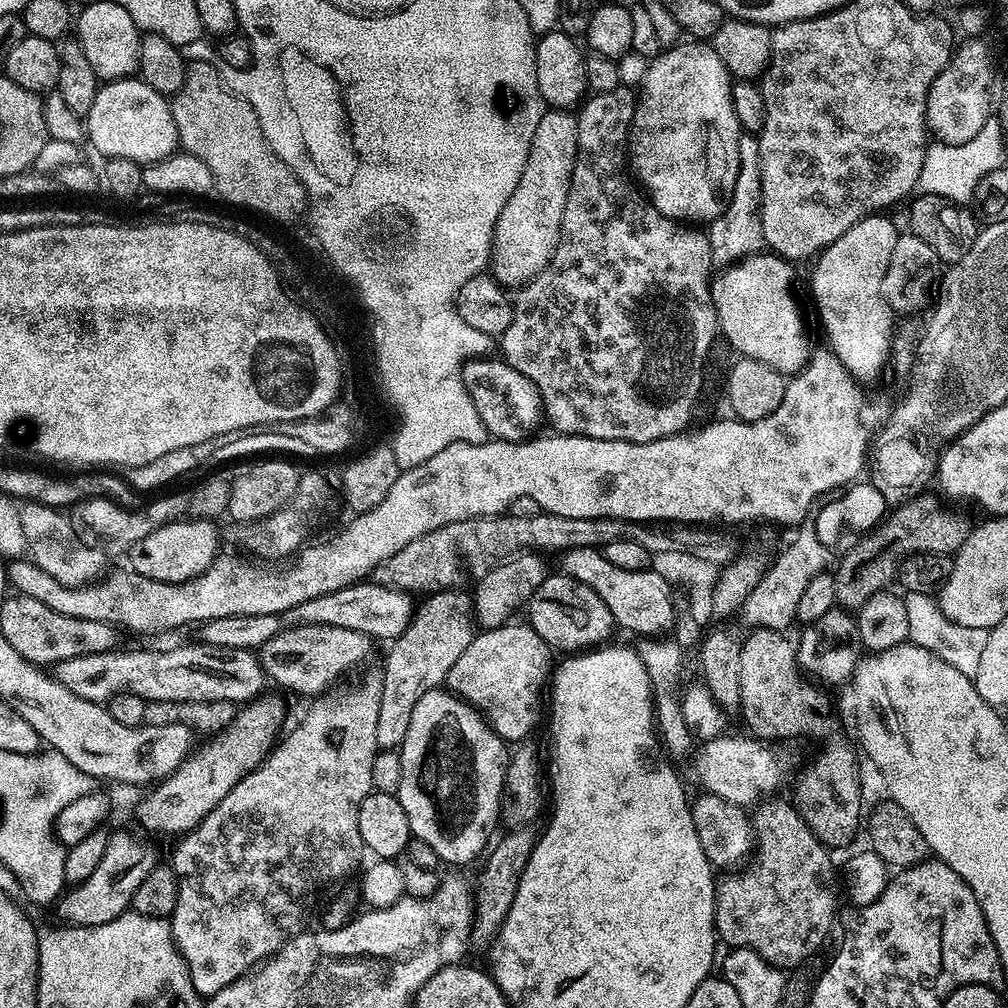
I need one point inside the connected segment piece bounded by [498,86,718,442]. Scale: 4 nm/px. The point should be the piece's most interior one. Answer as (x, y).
(613, 332)

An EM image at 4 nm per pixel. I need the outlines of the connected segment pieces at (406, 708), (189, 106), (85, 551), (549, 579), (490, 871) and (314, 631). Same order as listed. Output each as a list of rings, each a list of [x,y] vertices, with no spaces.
[[[464,590],[433,592],[425,595],[413,611],[412,620],[396,640],[387,645],[384,677],[380,680],[378,706],[378,746],[396,750],[404,743],[412,726],[412,716],[421,707],[424,695],[435,692],[447,681],[450,666],[458,662],[462,650],[474,635],[474,606]]]
[[[196,60],[187,65],[184,70],[184,81],[171,97],[172,113],[174,114],[174,126],[178,130],[178,144],[181,149],[194,158],[202,158],[212,175],[215,195],[220,195],[228,204],[237,204],[240,208],[249,208],[252,212],[261,212],[272,220],[281,220],[288,224],[291,220],[301,219],[302,213],[308,206],[308,195],[302,186],[302,182],[289,168],[274,150],[266,142],[262,134],[262,126],[258,122],[258,114],[247,104],[244,97],[226,87],[225,81],[220,80],[216,68],[207,64],[204,60]]]
[[[24,502],[19,505],[22,534],[26,534],[27,555],[46,574],[58,578],[60,584],[82,586],[93,581],[106,562],[104,552],[95,547],[87,548],[80,541],[78,533],[72,529],[72,524],[63,516],[63,511],[50,505]]]
[[[563,574],[545,575],[542,586],[534,590],[534,594],[526,605],[527,623],[532,629],[547,642],[548,647],[553,650],[561,648],[564,654],[576,654],[581,650],[592,650],[597,646],[609,643],[612,636],[612,628],[617,627],[615,618],[606,607],[606,602],[590,590],[582,582]]]
[[[524,825],[505,831],[500,842],[487,853],[488,860],[481,872],[474,890],[473,935],[479,939],[495,936],[502,922],[509,913],[518,890],[518,882],[526,868],[526,863],[533,854],[533,848],[539,840],[539,829],[535,825]]]
[[[296,624],[288,626],[276,633],[272,639],[267,640],[259,649],[258,659],[264,669],[267,679],[292,692],[301,692],[307,698],[315,698],[325,691],[327,684],[332,683],[347,668],[352,668],[368,652],[369,637],[358,630],[342,630],[342,626],[329,624]]]

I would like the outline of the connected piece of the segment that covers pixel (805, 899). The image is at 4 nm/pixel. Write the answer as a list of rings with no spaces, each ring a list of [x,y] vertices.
[[[776,798],[757,803],[754,808],[756,813],[753,811],[750,816],[754,833],[754,855],[743,865],[745,868],[741,872],[717,883],[716,935],[723,943],[724,940],[728,943],[729,949],[749,948],[776,968],[796,970],[807,956],[819,950],[820,943],[827,938],[832,928],[832,919],[836,916],[838,868],[836,872],[832,865],[833,853],[813,834],[810,826],[806,826],[795,807],[789,801],[787,804],[784,800],[772,799]]]

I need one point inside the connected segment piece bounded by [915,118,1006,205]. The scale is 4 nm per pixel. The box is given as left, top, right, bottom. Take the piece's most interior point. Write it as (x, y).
(952, 171)

